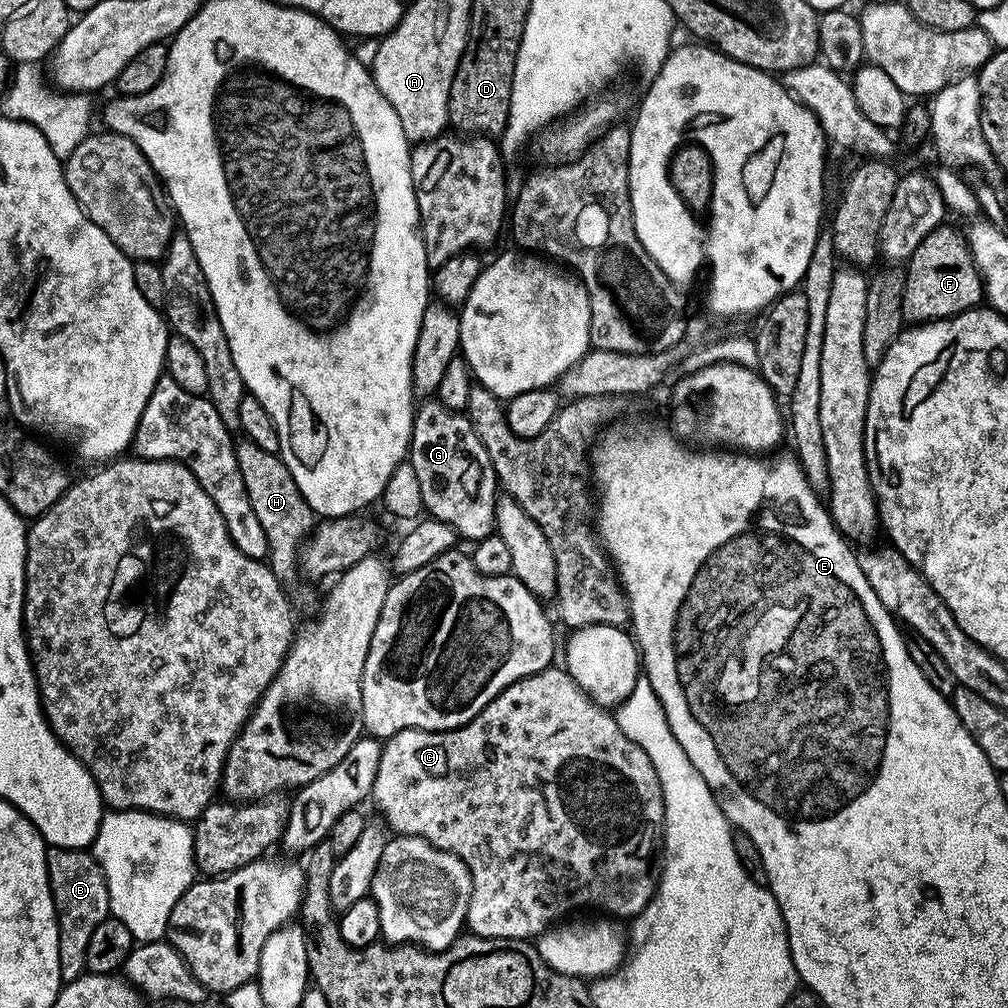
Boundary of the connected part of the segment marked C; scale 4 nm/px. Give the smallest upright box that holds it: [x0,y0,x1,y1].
[370,666,664,941]

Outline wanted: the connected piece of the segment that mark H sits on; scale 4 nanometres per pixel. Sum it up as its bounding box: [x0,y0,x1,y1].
[235,438,314,586]

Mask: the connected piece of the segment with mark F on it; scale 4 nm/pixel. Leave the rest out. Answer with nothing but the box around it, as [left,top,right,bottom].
[902,226,985,325]

